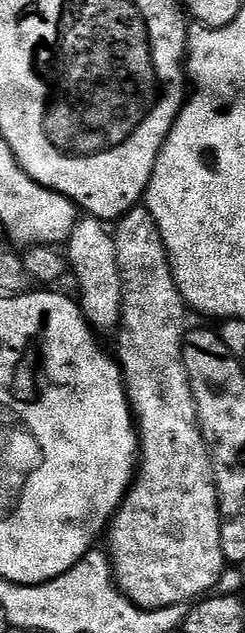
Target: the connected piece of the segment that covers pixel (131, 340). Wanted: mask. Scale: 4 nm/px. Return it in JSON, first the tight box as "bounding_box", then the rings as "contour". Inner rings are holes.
{"bounding_box":[107,206,227,608],"contour":[[[138,206],[132,208],[130,212],[122,216],[120,220],[116,221],[115,227],[112,229],[112,235],[115,242],[115,249],[118,255],[118,268],[119,274],[121,275],[122,280],[122,304],[121,304],[121,319],[120,323],[123,325],[123,329],[125,328],[125,332],[121,333],[119,336],[119,348],[117,352],[115,351],[118,364],[121,365],[121,375],[124,378],[125,382],[125,391],[129,393],[129,406],[130,409],[135,417],[135,427],[139,433],[139,467],[135,473],[135,479],[132,484],[129,486],[128,492],[125,494],[125,499],[121,501],[121,505],[118,506],[116,514],[113,516],[113,519],[107,529],[107,540],[109,536],[109,548],[107,547],[107,555],[113,565],[113,574],[117,582],[117,587],[121,589],[121,592],[124,593],[126,597],[133,604],[138,604],[140,608],[175,608],[178,606],[185,606],[188,605],[190,602],[196,601],[198,598],[204,597],[206,594],[212,593],[214,589],[218,587],[221,583],[221,576],[223,573],[227,571],[227,561],[225,555],[223,554],[223,542],[221,541],[221,507],[219,506],[219,502],[217,501],[217,482],[213,475],[213,462],[211,459],[211,448],[210,445],[207,443],[207,436],[206,433],[203,431],[200,423],[199,417],[197,415],[197,399],[193,396],[193,388],[189,385],[189,375],[187,374],[187,370],[185,369],[185,361],[182,358],[182,346],[185,342],[185,336],[189,331],[189,325],[187,325],[187,314],[189,315],[189,307],[185,302],[185,299],[181,297],[181,291],[179,290],[179,286],[175,282],[175,278],[173,277],[173,271],[171,270],[171,266],[169,265],[169,255],[167,254],[167,250],[165,249],[165,243],[163,242],[163,234],[159,234],[159,226],[155,222],[155,218],[151,213],[149,213],[148,208],[144,206]]]}

